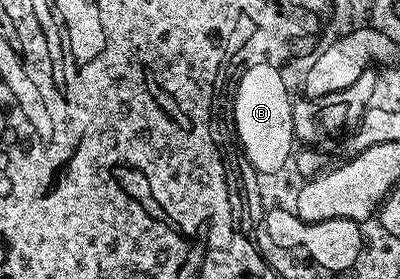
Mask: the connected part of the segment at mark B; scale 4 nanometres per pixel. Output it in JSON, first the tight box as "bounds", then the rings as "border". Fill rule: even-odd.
{"bounds":[238,69,290,169],"border":[[[256,69],[246,75],[242,91],[238,91],[238,131],[242,131],[244,143],[242,152],[249,155],[252,161],[258,161],[261,167],[272,169],[278,167],[280,162],[290,163],[288,153],[288,101],[290,98],[285,93],[280,93],[280,75],[268,69]]]}

